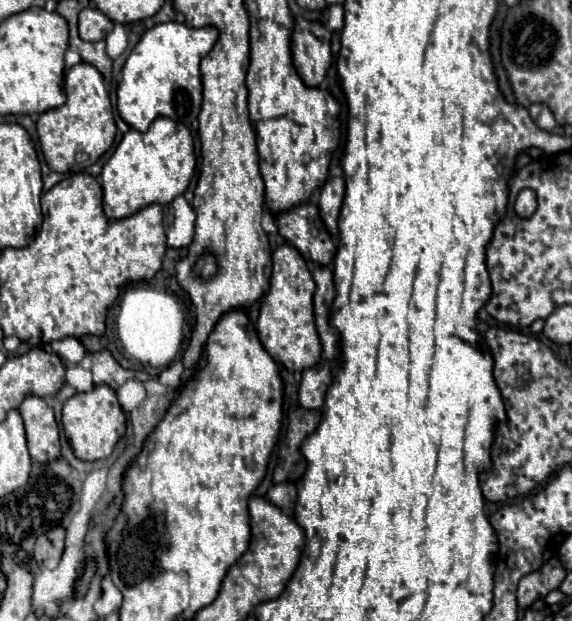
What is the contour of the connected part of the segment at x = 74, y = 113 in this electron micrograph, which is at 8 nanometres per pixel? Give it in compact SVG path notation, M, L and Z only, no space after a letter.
M78 63L66 71L66 103L40 115L36 127L42 154L56 173L80 173L94 165L112 145L116 135L112 103L104 79L94 65Z

